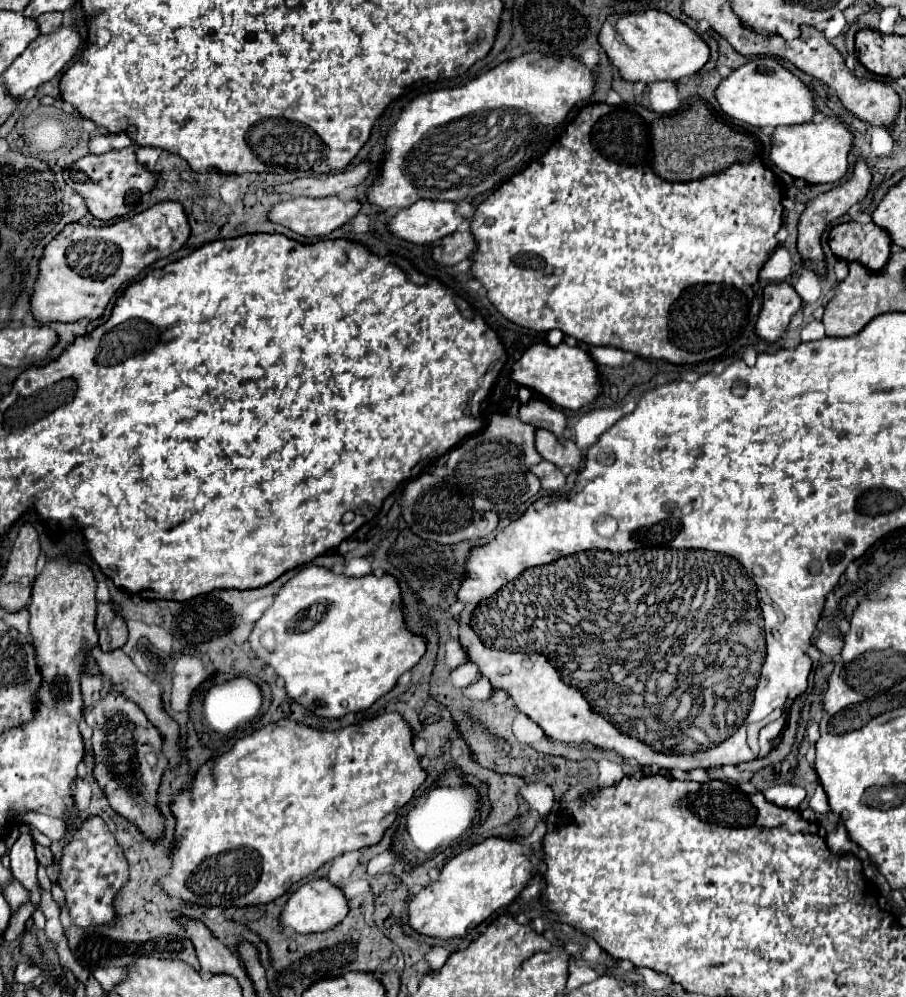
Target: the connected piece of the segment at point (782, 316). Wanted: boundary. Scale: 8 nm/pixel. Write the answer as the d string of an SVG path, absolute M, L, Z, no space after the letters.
M787 282L769 284L763 292L763 308L755 326L759 338L767 342L777 342L785 334L793 314L801 310L803 300L795 292L795 288Z

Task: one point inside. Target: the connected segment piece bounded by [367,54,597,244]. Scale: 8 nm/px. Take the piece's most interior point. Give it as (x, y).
(452, 142)

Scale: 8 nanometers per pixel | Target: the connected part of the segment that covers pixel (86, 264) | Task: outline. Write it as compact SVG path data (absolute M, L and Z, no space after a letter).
M161 202L133 218L107 226L67 224L45 248L31 298L31 312L39 322L97 320L123 284L131 282L165 254L177 252L187 238L189 218L185 218L179 202Z

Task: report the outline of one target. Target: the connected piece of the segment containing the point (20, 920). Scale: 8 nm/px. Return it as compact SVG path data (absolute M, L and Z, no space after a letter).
M27 904L27 906L21 906L21 910L11 918L11 924L5 932L5 940L15 940L19 938L23 932L25 932L25 920L33 914L33 906Z

